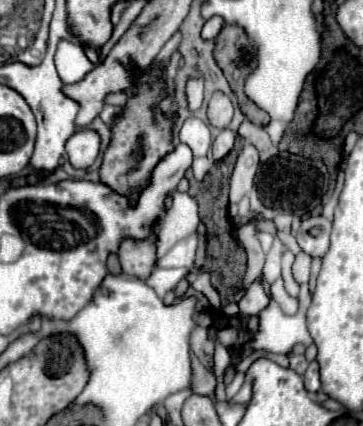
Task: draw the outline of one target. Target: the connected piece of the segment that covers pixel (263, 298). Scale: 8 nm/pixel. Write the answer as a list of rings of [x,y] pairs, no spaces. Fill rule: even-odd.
[[[254,282],[254,284],[246,290],[246,294],[244,294],[242,300],[238,302],[238,306],[240,306],[240,312],[242,312],[242,314],[254,316],[254,314],[258,314],[260,310],[264,310],[264,308],[268,306],[268,302],[270,302],[270,298],[266,296],[262,284],[260,284],[260,282]]]

